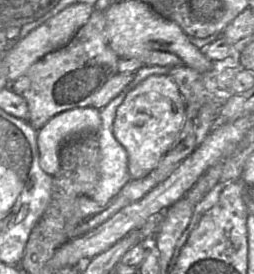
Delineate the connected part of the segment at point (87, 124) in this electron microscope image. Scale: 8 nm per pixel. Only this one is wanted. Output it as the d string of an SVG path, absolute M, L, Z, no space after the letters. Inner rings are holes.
M92 106L75 108L55 115L37 134L39 165L54 176L60 166L59 154L68 140L84 134L95 134L101 126L100 110Z

